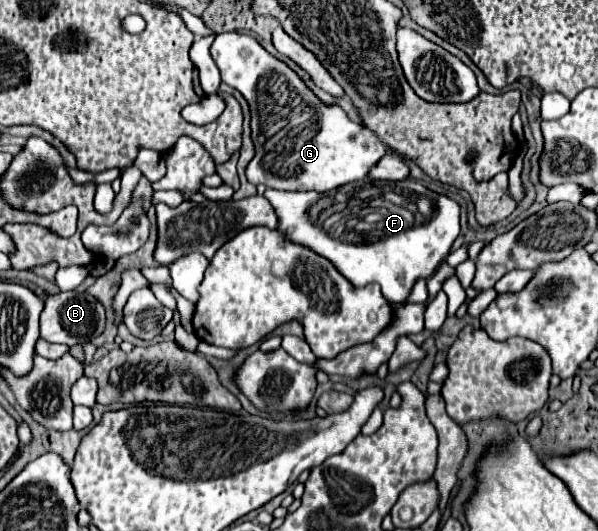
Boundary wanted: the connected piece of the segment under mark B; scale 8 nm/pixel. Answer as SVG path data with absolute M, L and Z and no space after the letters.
M57 293L45 299L45 309L41 313L41 337L49 343L63 343L67 347L77 343L87 343L97 337L105 327L105 309L89 293Z

